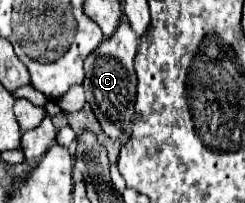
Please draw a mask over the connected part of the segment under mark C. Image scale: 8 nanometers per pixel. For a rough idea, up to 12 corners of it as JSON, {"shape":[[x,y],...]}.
{"shape":[[127,22],[85,60],[85,96],[103,132],[135,124],[139,38]]}

